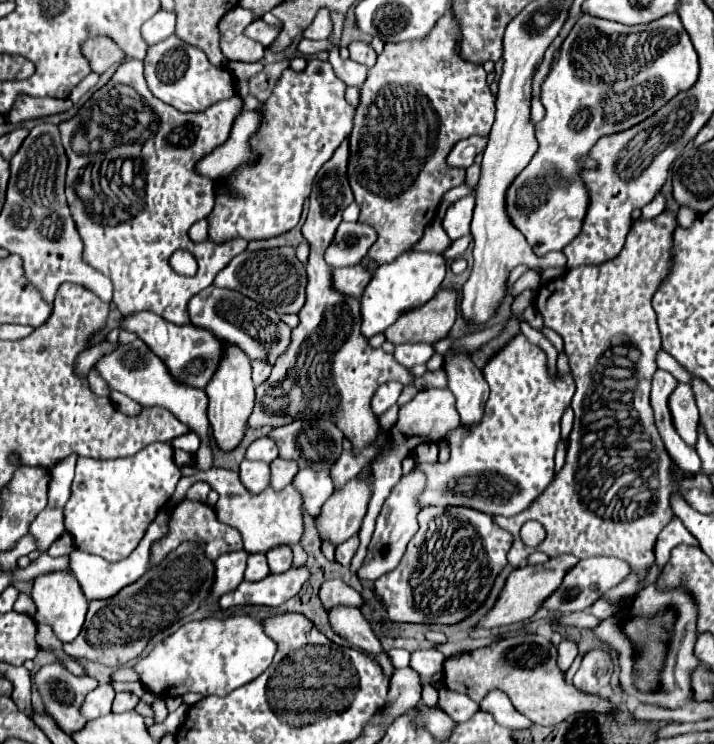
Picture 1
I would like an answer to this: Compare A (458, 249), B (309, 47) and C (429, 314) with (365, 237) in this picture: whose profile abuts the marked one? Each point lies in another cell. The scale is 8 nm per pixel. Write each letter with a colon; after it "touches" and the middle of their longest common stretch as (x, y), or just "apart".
A: apart
B: apart
C: apart

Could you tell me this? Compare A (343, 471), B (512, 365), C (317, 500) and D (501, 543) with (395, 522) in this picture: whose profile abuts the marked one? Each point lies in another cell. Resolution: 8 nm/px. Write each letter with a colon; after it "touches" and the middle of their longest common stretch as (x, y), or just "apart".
A: apart
B: touches (424, 486)
C: apart
D: touches (406, 547)

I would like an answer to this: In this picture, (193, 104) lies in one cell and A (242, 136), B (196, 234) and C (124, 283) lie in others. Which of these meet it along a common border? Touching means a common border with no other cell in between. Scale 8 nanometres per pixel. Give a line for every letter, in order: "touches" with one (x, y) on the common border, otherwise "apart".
A: apart
B: apart
C: touches (172, 104)

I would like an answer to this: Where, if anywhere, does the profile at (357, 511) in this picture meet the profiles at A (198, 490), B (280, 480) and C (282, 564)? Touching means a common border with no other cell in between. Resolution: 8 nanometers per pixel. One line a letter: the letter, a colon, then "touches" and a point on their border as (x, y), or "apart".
A: apart
B: apart
C: apart

